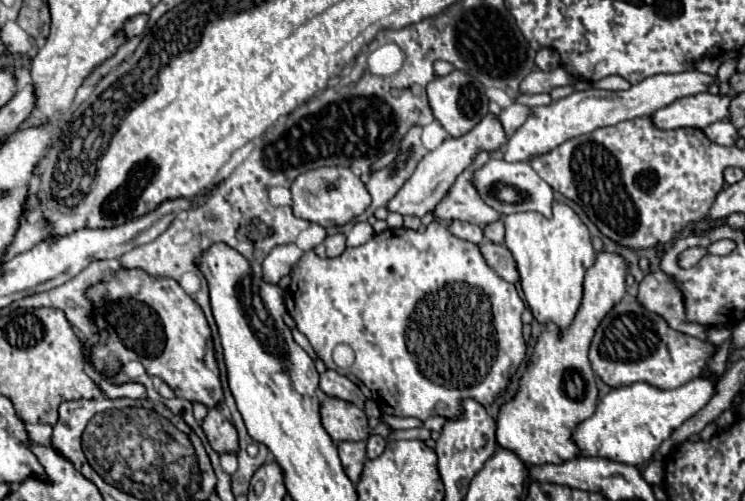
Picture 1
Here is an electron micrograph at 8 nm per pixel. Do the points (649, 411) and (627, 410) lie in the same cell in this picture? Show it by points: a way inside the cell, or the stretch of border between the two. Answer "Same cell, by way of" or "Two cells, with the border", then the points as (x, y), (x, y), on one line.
Same cell, by way of (638, 408)

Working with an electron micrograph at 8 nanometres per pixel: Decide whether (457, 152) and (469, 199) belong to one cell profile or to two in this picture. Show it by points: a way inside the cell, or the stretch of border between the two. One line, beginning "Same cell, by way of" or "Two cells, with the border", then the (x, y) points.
Two cells, with the border (457, 178), (461, 172), (470, 167), (472, 159), (479, 150), (483, 149), (494, 153)

